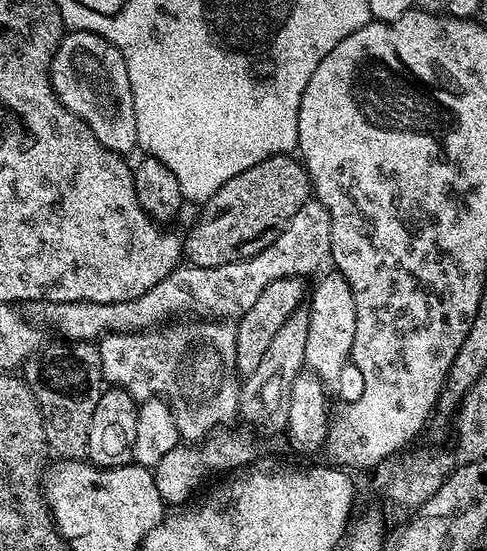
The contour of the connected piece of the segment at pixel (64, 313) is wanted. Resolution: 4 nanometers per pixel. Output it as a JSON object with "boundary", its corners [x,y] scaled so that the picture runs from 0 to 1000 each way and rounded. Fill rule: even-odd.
{"boundary":[[[637,363],[614,377],[614,385],[606,385],[606,392],[598,392],[598,407],[589,407],[589,414],[581,414],[581,421],[573,421],[573,428],[565,428],[540,457],[507,472],[433,486],[366,481],[343,503],[326,508],[310,530],[273,548],[94,548],[88,563],[94,581],[111,584],[146,621],[191,621],[226,603],[269,606],[275,599],[312,599],[366,574],[402,574],[413,581],[493,581],[548,515],[583,505],[649,499],[661,488],[657,483],[678,474],[678,457],[680,392],[659,367]]]}

